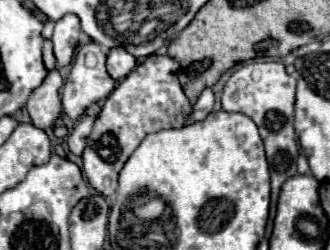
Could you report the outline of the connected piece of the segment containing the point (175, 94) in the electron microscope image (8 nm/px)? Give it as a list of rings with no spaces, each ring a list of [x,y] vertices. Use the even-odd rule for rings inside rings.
[[[150,55],[124,81],[120,81],[106,99],[82,155],[84,175],[100,195],[114,195],[118,189],[120,169],[146,135],[182,127],[192,113],[192,105],[178,83],[178,67],[180,65],[168,55]]]

